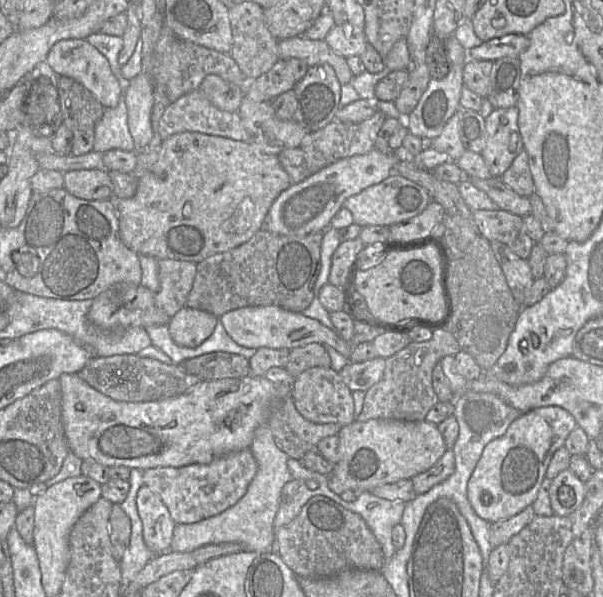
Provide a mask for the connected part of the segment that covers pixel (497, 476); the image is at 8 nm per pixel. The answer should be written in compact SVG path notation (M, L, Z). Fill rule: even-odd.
M559 406L531 409L516 418L504 435L490 441L468 481L467 496L474 512L489 523L508 519L535 501L553 454L577 426L571 413Z

